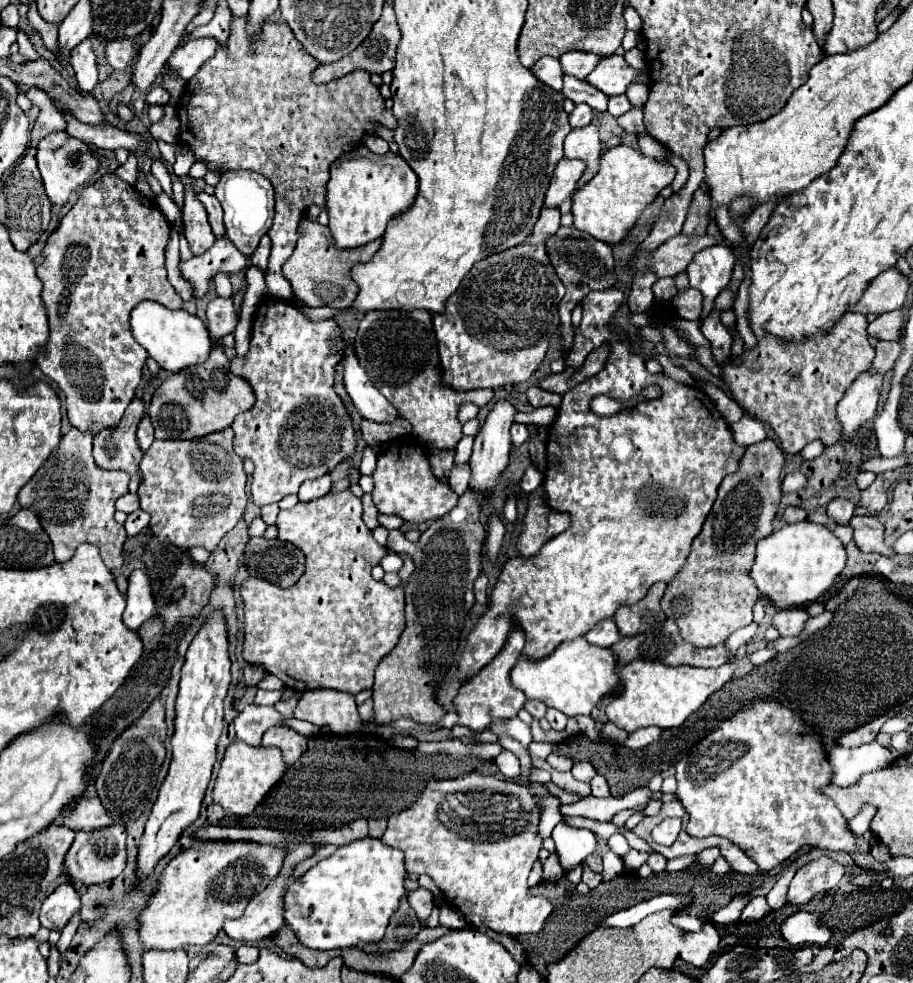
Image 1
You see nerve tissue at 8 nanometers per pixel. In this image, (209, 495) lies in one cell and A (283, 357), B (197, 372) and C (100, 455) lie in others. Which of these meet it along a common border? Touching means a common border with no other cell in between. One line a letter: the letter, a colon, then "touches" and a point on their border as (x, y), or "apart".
A: touches (233, 444)
B: touches (191, 438)
C: touches (139, 462)

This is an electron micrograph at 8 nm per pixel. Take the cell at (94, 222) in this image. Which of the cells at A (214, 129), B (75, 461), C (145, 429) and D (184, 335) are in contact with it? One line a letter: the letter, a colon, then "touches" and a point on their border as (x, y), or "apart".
A: apart
B: touches (84, 430)
C: apart
D: touches (129, 324)

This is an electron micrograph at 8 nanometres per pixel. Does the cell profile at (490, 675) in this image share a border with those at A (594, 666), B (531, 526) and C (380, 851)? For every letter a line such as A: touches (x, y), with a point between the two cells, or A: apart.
A: touches (512, 684)
B: apart
C: apart

